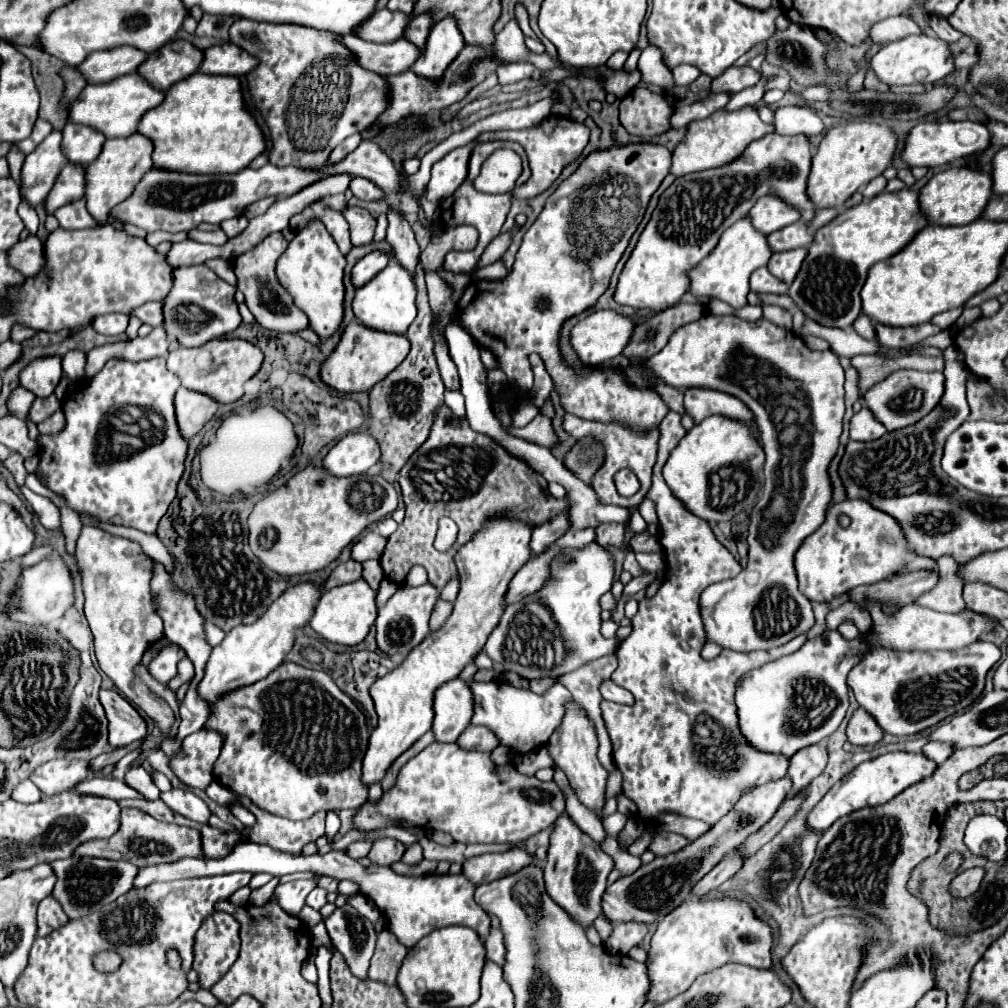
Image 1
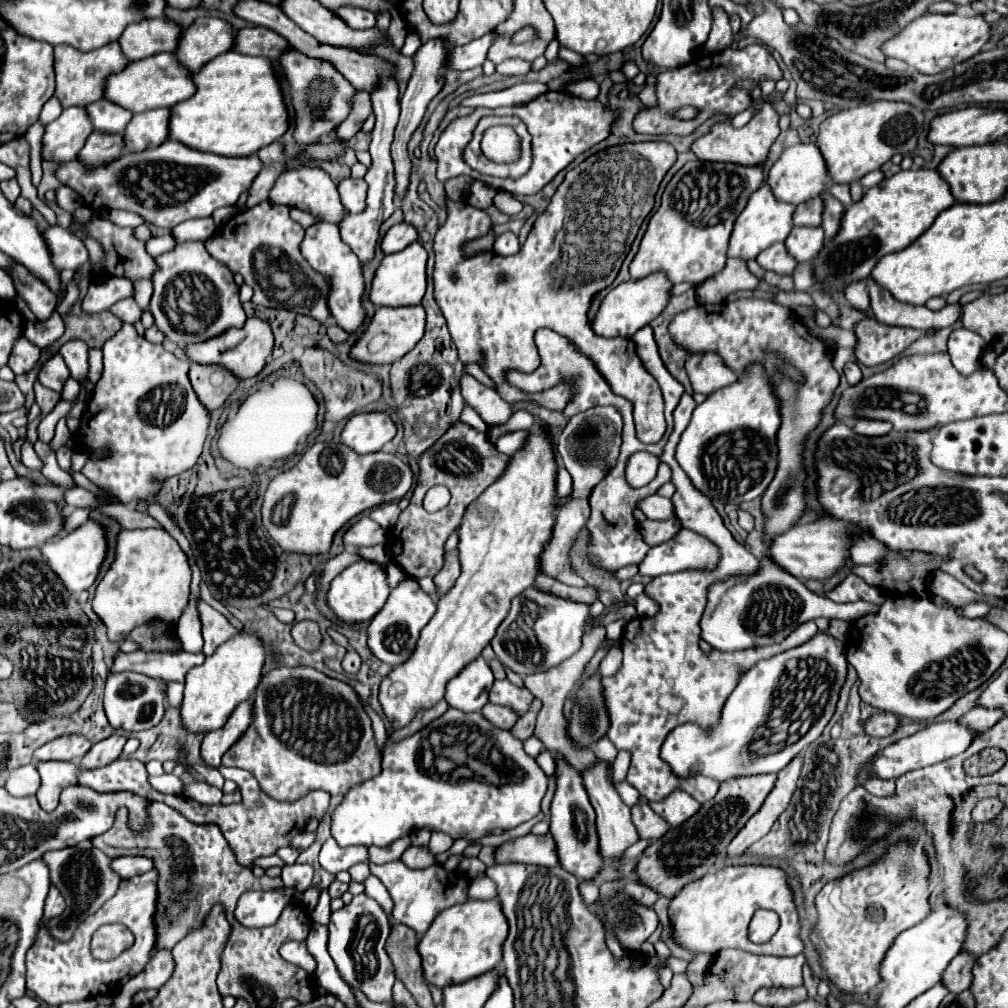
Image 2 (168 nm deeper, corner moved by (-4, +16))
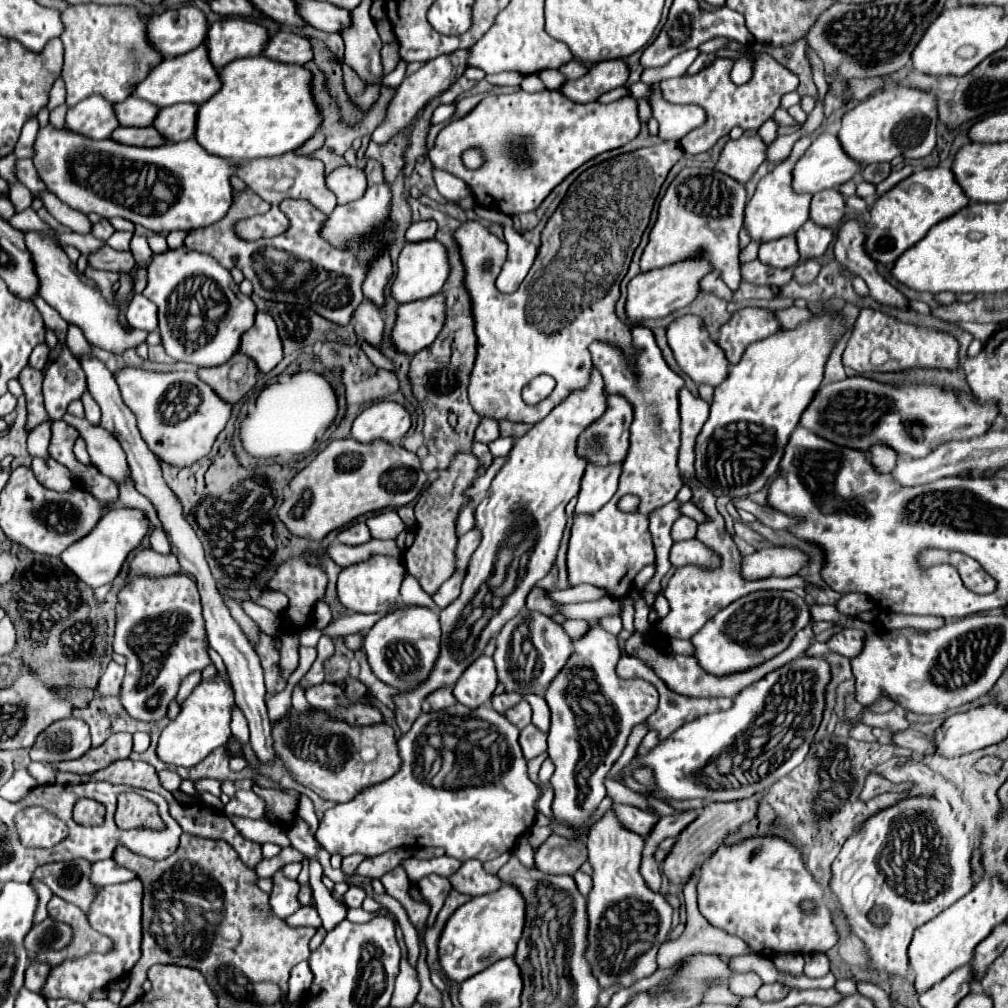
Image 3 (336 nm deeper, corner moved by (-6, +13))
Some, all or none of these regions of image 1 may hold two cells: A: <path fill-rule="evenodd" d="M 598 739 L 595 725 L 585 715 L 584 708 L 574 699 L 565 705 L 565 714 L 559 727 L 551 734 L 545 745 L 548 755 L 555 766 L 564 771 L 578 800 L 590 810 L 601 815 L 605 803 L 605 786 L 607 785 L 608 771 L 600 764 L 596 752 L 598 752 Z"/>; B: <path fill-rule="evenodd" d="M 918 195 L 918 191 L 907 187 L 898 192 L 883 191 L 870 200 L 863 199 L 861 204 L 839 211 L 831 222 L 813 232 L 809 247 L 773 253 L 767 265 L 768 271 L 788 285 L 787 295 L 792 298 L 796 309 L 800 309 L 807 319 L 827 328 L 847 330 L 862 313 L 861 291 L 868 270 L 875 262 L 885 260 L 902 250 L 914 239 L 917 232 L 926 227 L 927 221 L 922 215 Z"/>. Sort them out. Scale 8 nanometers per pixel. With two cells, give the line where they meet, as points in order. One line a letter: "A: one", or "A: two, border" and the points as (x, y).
A: one
B: two, border (807, 247), (806, 255), (790, 286)

